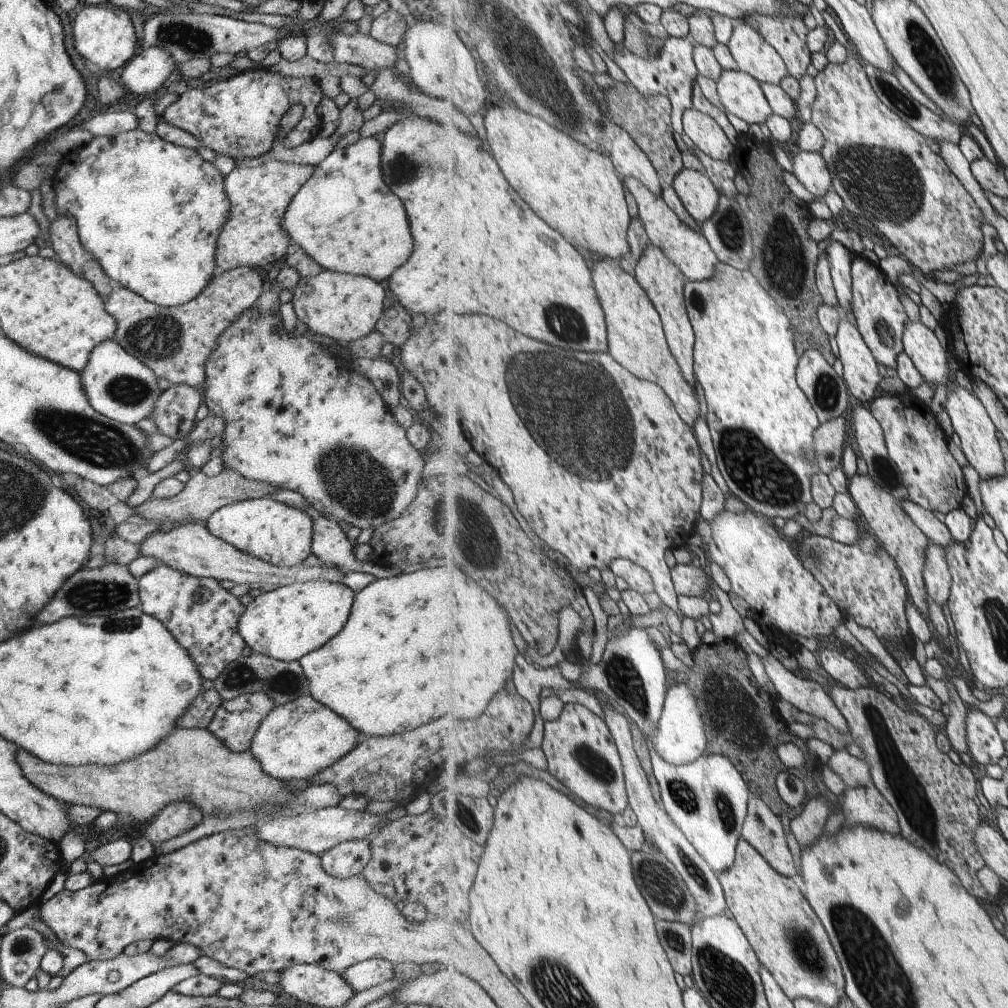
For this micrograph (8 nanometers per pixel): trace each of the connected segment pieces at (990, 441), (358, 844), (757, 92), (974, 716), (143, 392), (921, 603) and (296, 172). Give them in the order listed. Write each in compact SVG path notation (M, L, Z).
M957 385L954 392L952 390L947 394L945 411L960 438L962 452L971 466L978 471L980 478L989 481L997 477L1005 477L1007 468L1005 468L1005 456L1001 452L999 436L997 436L998 428L981 399L973 395L975 394L971 394L963 386Z
M365 840L345 841L319 856L322 869L329 876L347 878L360 874L369 862L370 848Z
M725 71L718 89L729 114L748 124L766 124L775 112L760 81L745 71Z
M971 707L967 715L967 738L969 755L979 764L999 764L1005 756L1004 740L996 727L995 720L981 710Z
M112 338L98 342L89 351L85 366L78 372L81 390L87 397L87 402L96 413L102 414L107 418L120 423L133 425L142 418L147 418L152 411L152 406L161 392L156 384L156 376L145 366L141 364L133 355L127 354Z
M855 474L849 479L849 494L853 497L856 505L859 507L860 514L863 518L862 523L870 532L877 536L877 538L883 543L883 546L889 551L889 554L896 560L896 563L903 574L904 581L908 586L909 600L916 606L930 626L927 600L928 592L924 579L926 556L928 553L928 546L930 545L930 539L927 538L927 534L917 526L917 523L914 520L911 520L911 516L901 508L899 501L893 496L893 494L891 494L885 487L882 487L871 475Z
M270 161L261 166L236 167L224 175L224 189L230 200L230 216L226 217L224 226L216 242L215 264L217 270L229 270L236 266L248 266L249 268L263 268L267 264L273 264L282 260L288 252L290 244L289 235L282 229L281 221L284 217L289 201L297 194L297 191L309 180L314 173L314 166L297 163L284 163Z

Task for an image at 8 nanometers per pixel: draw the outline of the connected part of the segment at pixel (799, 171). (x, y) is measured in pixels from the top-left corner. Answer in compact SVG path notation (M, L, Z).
M799 151L793 155L794 176L813 194L823 199L823 196L833 190L833 174L828 162L821 153L811 151Z

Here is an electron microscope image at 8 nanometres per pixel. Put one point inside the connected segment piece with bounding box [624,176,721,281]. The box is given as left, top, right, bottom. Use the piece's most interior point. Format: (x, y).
(688, 247)

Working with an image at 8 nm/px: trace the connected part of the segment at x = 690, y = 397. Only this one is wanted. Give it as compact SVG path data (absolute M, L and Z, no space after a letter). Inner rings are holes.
M603 258L594 264L592 271L608 322L611 338L609 352L629 372L662 386L676 404L681 418L684 418L689 426L695 426L697 418L701 416L701 402L697 398L695 387L686 379L681 366L675 360L660 312L653 304L652 298L649 298L641 283L631 274L627 274L615 259Z

